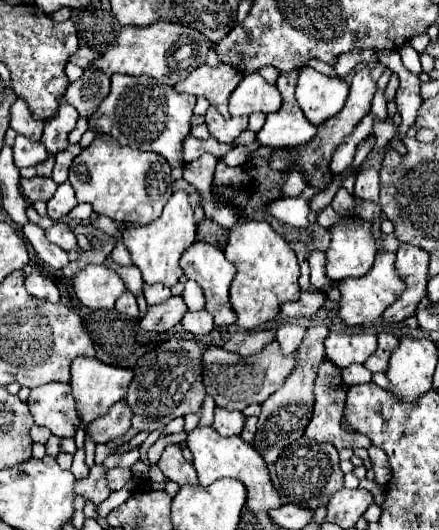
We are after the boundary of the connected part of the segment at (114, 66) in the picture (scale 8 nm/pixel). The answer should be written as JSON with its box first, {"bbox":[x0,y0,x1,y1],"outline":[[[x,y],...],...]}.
{"bbox":[94,20,210,86],"outline":[[[156,20],[156,24],[148,24],[148,28],[124,26],[118,34],[116,44],[94,62],[96,68],[112,74],[128,74],[128,76],[152,76],[162,84],[174,86],[178,80],[186,78],[192,70],[206,62],[206,54],[210,44],[202,32],[190,28],[186,24],[178,24],[172,20]]]}

